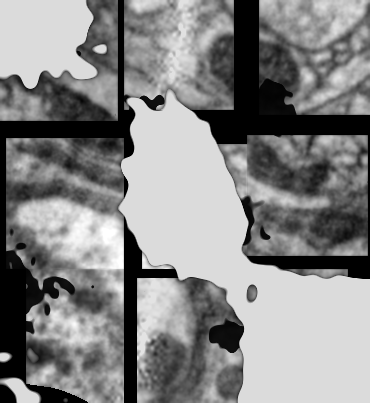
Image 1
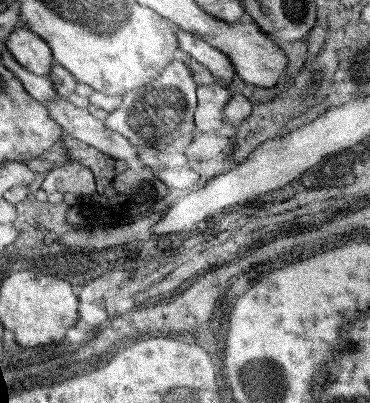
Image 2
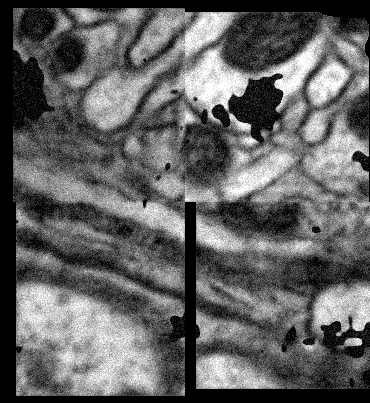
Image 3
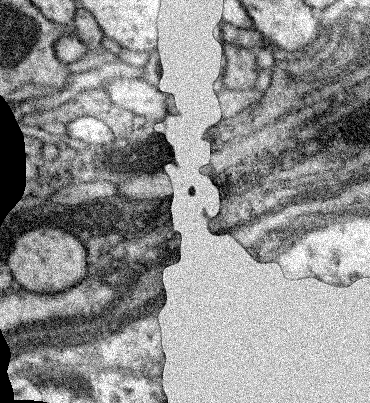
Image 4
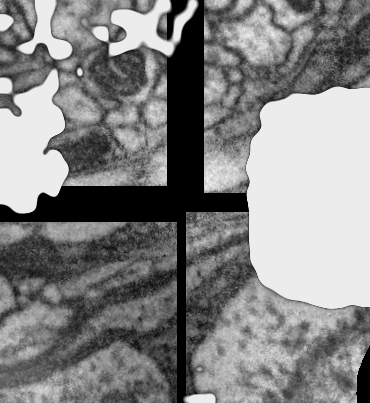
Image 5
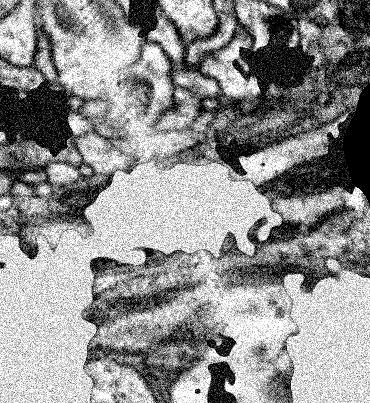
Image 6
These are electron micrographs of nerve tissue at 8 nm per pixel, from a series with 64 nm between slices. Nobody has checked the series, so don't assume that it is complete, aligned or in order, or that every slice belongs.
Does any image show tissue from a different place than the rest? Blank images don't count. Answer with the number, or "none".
none

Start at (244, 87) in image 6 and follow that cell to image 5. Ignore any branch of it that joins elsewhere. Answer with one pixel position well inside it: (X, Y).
(262, 44)

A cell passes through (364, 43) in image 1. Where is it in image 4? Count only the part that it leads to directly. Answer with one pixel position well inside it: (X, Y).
(89, 33)

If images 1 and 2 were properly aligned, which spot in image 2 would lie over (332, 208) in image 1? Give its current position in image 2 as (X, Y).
(71, 246)

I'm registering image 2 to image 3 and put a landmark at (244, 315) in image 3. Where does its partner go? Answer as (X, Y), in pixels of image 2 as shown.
(140, 302)

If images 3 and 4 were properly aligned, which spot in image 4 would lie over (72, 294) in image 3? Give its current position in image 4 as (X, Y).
(330, 226)

